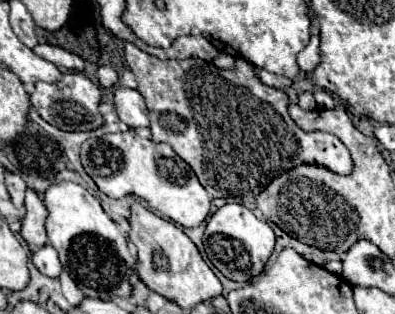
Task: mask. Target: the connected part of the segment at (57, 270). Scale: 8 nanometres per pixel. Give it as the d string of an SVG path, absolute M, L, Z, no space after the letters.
M45 245L43 249L35 251L33 253L33 263L35 267L47 275L47 277L59 277L63 273L63 267L61 267L61 261L59 261L59 255L55 253L55 249L51 245Z

